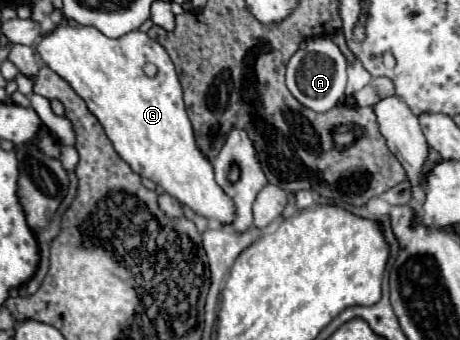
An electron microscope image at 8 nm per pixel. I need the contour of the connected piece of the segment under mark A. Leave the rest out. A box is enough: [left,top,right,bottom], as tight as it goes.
[285,35,347,113]

